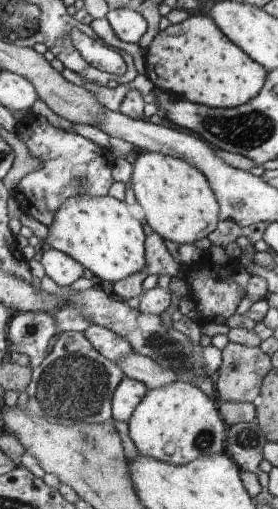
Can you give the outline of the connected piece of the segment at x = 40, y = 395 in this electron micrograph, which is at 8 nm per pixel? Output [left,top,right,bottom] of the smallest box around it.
[26,332,125,424]

